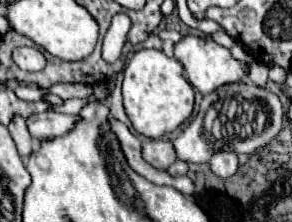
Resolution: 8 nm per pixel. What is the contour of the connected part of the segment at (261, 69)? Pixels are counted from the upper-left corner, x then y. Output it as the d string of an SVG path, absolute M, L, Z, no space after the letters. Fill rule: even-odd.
M253 62L247 66L247 78L253 82L253 84L259 84L259 86L265 86L269 76L267 76L267 66L263 62Z

